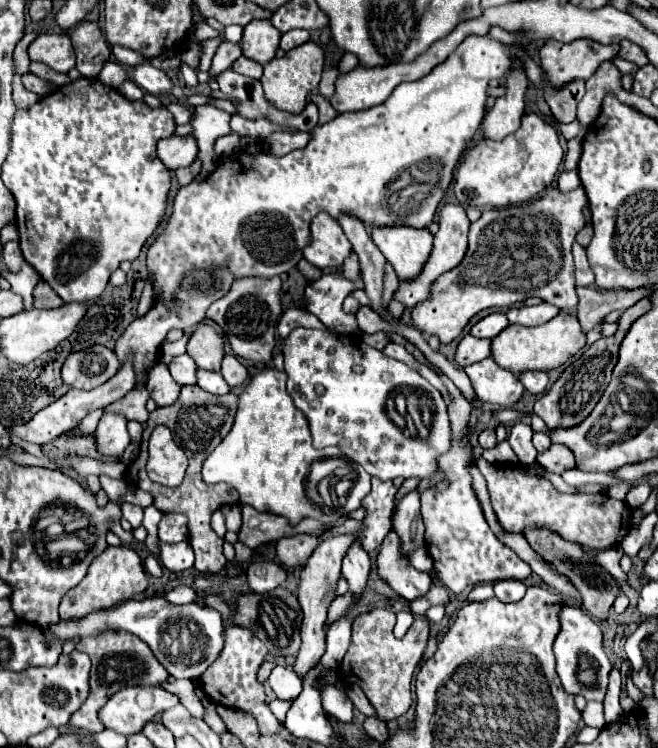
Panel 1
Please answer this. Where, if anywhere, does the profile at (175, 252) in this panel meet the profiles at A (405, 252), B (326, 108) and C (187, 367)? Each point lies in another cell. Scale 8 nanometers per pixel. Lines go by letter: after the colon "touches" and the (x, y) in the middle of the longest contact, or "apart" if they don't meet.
A: touches (400, 224)
B: touches (329, 121)
C: apart

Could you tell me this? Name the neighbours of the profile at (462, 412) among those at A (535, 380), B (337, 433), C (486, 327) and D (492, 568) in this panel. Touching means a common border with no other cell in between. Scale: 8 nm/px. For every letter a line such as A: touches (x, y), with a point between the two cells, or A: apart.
A: apart
B: touches (450, 421)
C: apart
D: touches (461, 431)

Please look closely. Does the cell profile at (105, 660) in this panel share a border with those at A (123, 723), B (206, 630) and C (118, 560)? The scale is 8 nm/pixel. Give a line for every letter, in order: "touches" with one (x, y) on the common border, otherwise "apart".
A: touches (117, 691)
B: touches (137, 637)
C: apart

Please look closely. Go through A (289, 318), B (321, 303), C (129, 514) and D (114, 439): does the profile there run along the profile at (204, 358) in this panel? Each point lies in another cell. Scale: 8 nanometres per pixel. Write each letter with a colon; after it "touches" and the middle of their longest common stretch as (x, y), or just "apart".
A: apart
B: apart
C: apart
D: apart

